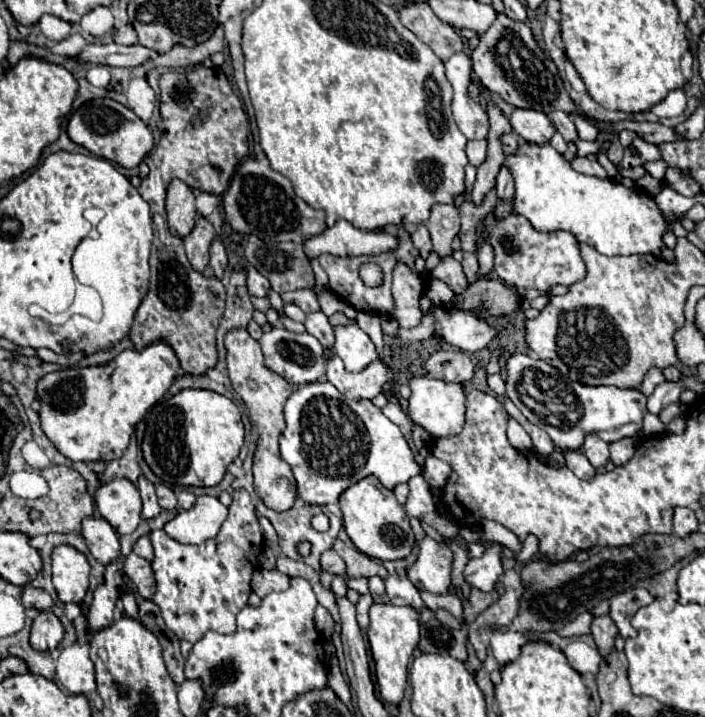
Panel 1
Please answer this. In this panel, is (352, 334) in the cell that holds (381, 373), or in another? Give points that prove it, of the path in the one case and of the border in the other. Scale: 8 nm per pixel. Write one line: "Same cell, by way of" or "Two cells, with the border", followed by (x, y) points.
Two cells, with the border (335, 354), (344, 362), (346, 371), (352, 373), (360, 372), (370, 363), (378, 360)

